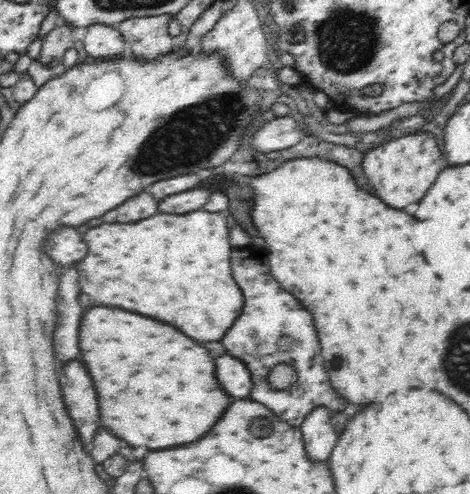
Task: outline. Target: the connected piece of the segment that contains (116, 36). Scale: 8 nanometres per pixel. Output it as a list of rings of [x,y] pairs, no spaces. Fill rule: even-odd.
[[[98,20],[85,25],[83,46],[89,57],[115,56],[129,51],[117,25]]]

